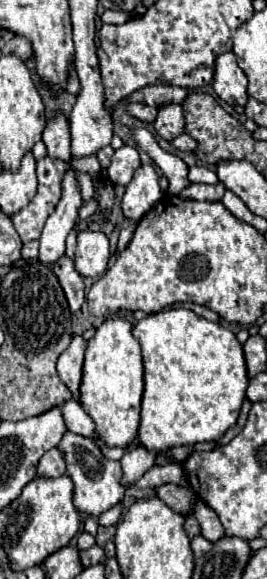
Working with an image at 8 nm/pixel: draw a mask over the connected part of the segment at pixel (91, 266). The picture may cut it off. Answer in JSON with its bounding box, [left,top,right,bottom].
[75,231,109,277]

